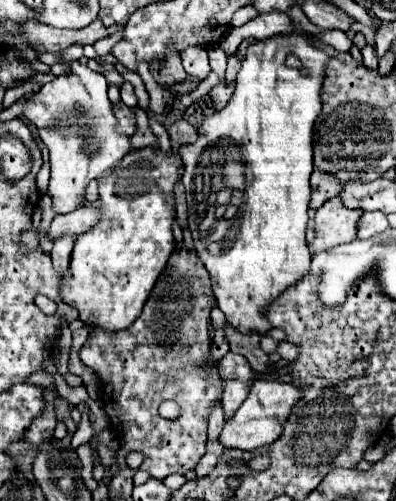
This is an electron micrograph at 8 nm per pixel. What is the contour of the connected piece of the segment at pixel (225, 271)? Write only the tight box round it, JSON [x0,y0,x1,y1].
[193,20,329,334]

